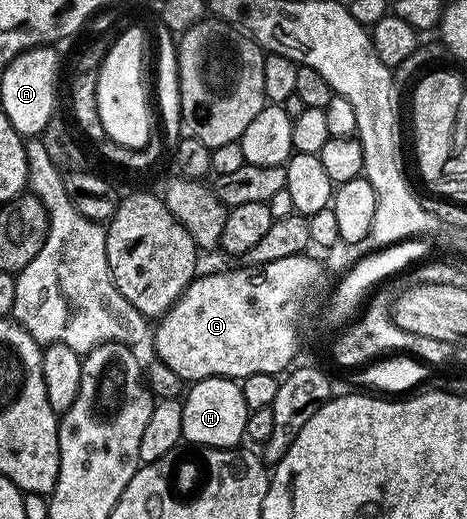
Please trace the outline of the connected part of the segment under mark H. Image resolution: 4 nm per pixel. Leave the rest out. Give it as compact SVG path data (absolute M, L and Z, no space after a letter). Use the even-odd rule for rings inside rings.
M208 377L188 386L181 406L183 411L182 438L186 442L210 449L232 449L242 444L246 436L250 409L243 403L240 384L231 377Z

